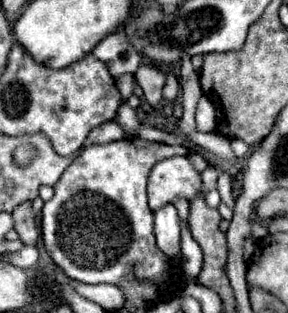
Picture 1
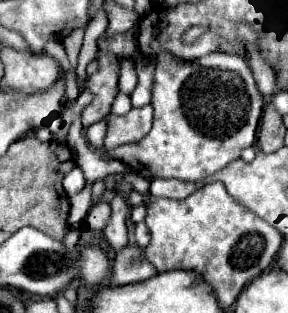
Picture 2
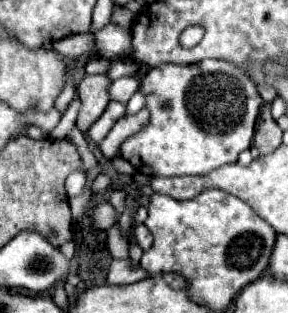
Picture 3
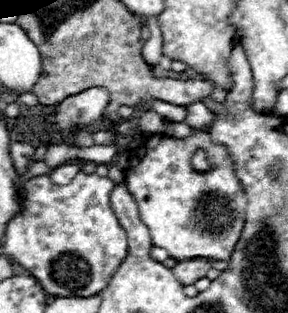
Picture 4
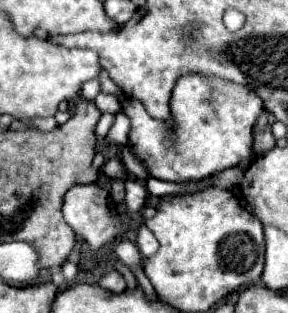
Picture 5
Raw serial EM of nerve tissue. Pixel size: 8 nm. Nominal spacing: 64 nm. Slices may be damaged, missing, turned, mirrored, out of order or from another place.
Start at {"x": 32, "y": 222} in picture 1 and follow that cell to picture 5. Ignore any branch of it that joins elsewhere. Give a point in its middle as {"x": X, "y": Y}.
{"x": 265, "y": 142}

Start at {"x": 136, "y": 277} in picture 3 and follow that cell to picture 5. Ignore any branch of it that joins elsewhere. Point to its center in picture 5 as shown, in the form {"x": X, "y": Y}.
{"x": 114, "y": 281}

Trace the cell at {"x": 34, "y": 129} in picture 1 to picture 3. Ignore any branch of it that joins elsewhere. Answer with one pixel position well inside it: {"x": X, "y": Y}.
{"x": 220, "y": 244}

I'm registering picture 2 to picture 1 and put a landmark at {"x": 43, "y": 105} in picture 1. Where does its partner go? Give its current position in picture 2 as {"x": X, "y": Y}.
{"x": 225, "y": 236}

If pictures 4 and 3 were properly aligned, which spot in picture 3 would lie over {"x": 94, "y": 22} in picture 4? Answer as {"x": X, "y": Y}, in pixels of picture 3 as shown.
{"x": 2, "y": 177}

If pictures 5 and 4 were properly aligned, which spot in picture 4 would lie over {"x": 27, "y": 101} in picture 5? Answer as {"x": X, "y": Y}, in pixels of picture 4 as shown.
{"x": 174, "y": 30}

